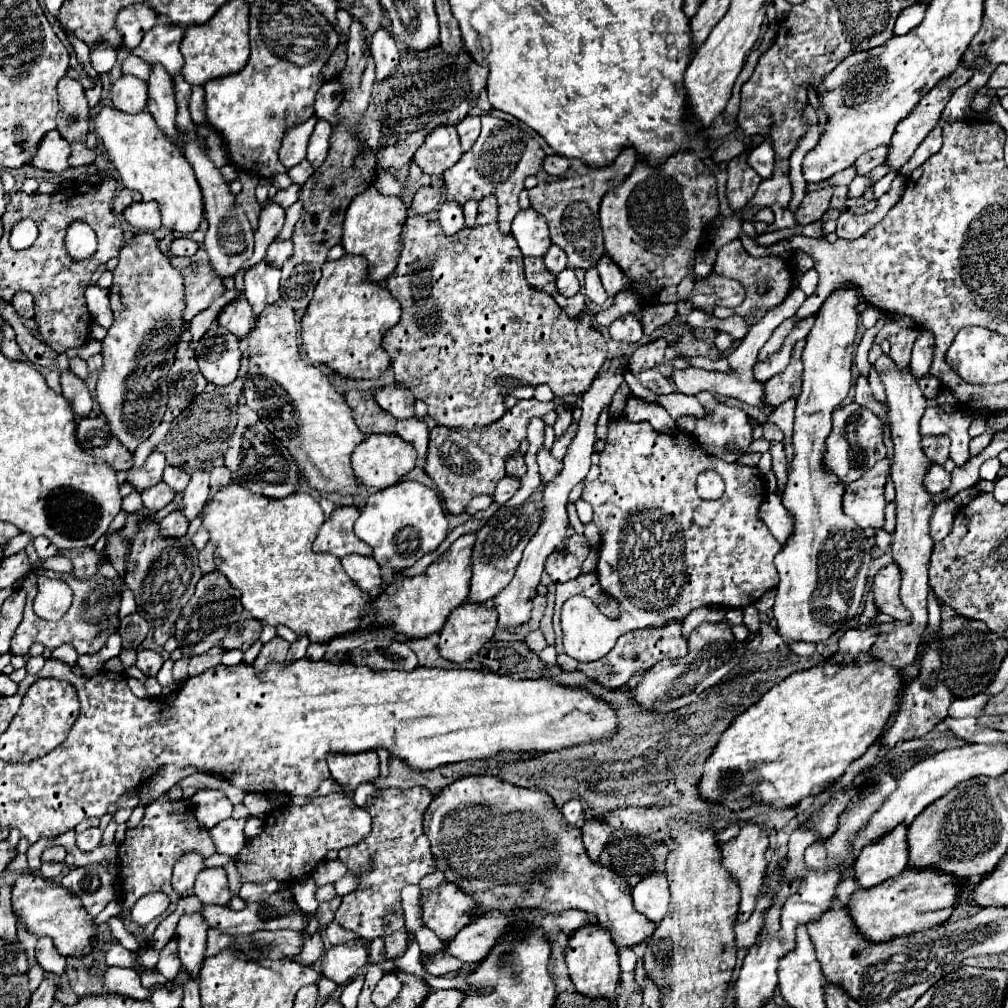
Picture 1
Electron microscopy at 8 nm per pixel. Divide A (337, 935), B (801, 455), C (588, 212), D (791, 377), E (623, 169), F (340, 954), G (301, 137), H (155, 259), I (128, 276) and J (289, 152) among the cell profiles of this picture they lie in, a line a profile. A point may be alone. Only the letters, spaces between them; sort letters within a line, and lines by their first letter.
A
B
C E
D
F
G J
H I

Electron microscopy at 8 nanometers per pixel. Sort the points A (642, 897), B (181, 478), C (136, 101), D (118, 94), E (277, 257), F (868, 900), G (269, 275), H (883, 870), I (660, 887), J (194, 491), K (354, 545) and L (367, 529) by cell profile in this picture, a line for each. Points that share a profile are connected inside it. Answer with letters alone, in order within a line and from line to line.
A I
B
C D
E
F
G
H
J
K
L

